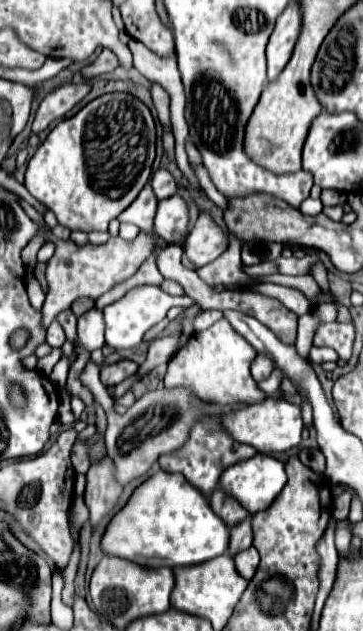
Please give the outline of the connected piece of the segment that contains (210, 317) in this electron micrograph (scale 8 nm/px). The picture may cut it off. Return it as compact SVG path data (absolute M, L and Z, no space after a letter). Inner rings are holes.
M204 311L198 315L198 319L196 319L194 327L196 327L196 331L204 331L205 329L209 328L212 324L222 318L223 314L221 311Z

